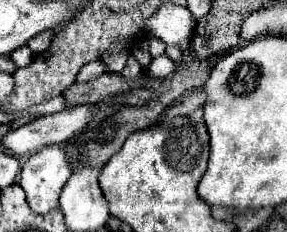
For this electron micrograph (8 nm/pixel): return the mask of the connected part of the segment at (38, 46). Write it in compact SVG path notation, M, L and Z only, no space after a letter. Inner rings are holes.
M44 30L42 34L36 34L34 38L30 38L30 42L28 42L28 48L30 48L34 54L38 54L38 52L44 52L44 50L50 46L50 40L52 40L52 36L54 36L54 30Z

